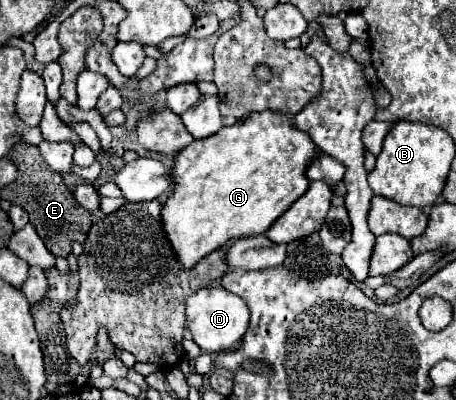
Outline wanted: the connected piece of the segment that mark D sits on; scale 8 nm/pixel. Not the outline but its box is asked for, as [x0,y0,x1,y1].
[185,285,249,353]

